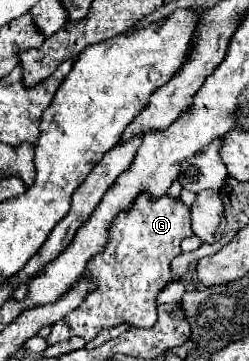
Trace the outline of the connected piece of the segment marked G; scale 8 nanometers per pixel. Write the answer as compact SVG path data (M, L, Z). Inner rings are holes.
M147 195L137 197L129 213L123 213L113 221L109 229L109 243L103 253L87 263L85 277L97 281L97 289L71 311L63 321L51 327L49 343L65 341L75 335L91 341L101 329L115 327L119 323L131 323L135 327L151 327L157 321L157 295L171 281L169 265L181 255L181 241L191 237L189 207L181 199L169 195L161 199L149 199Z

